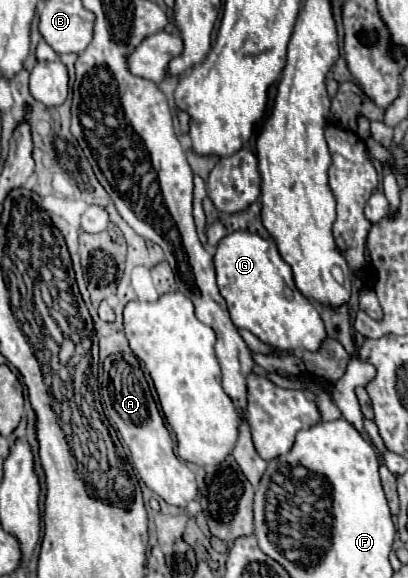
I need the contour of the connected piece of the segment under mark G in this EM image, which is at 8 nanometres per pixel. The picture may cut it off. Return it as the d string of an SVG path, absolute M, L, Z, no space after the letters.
M233 232L225 236L213 256L219 292L227 302L237 328L247 328L261 342L279 350L317 352L325 342L325 326L317 308L299 294L291 266L283 262L273 240L263 240L253 232Z

